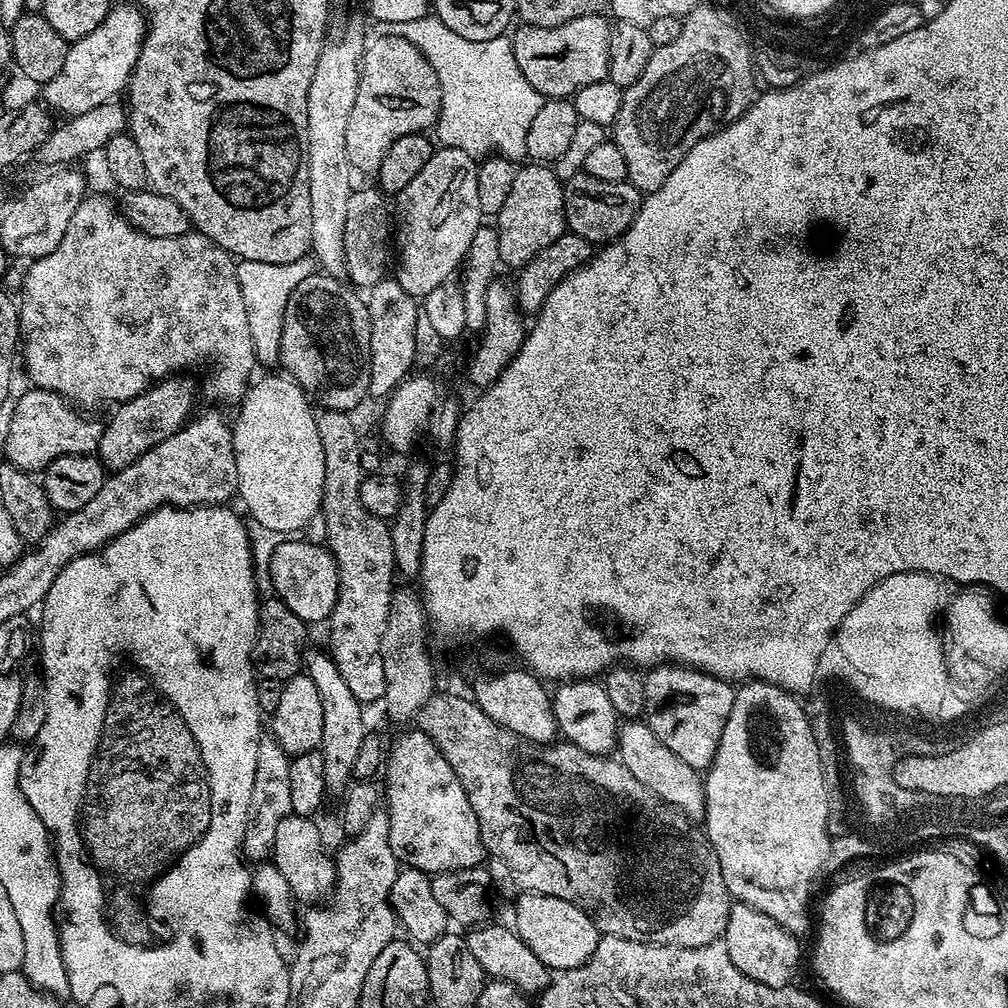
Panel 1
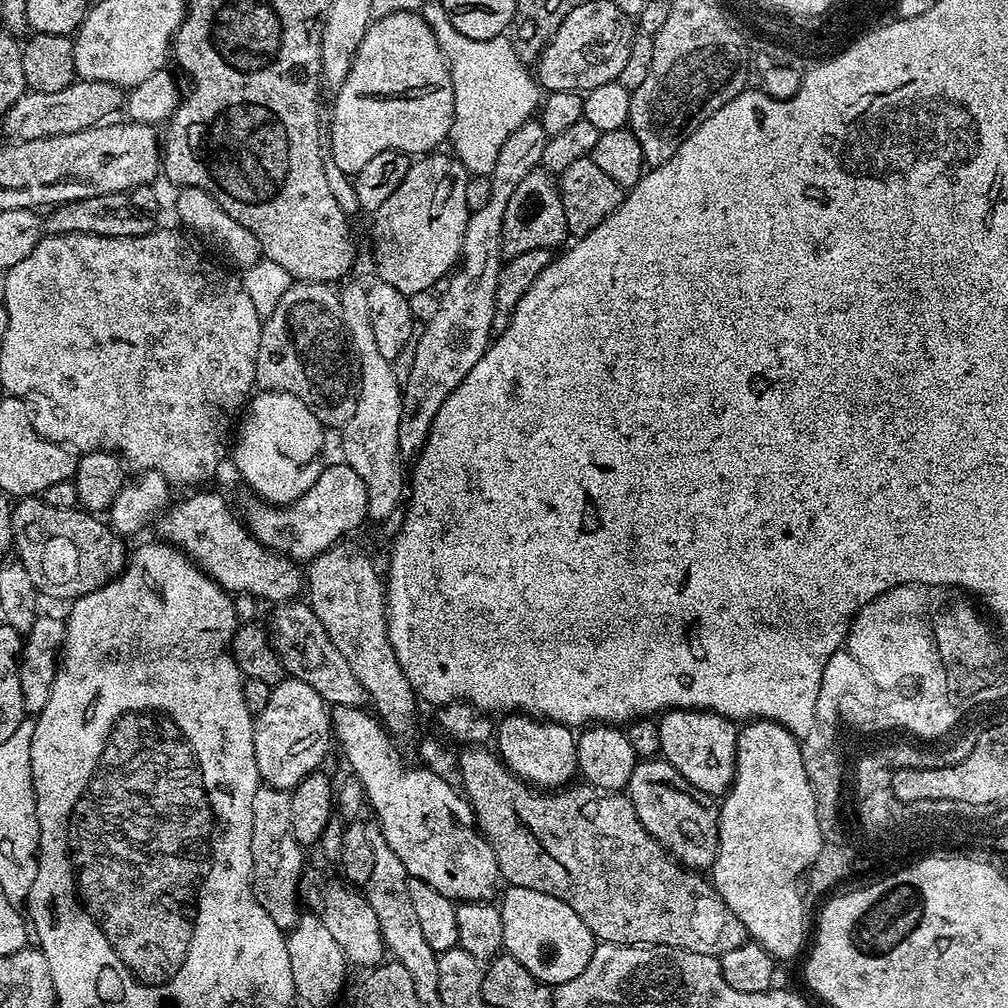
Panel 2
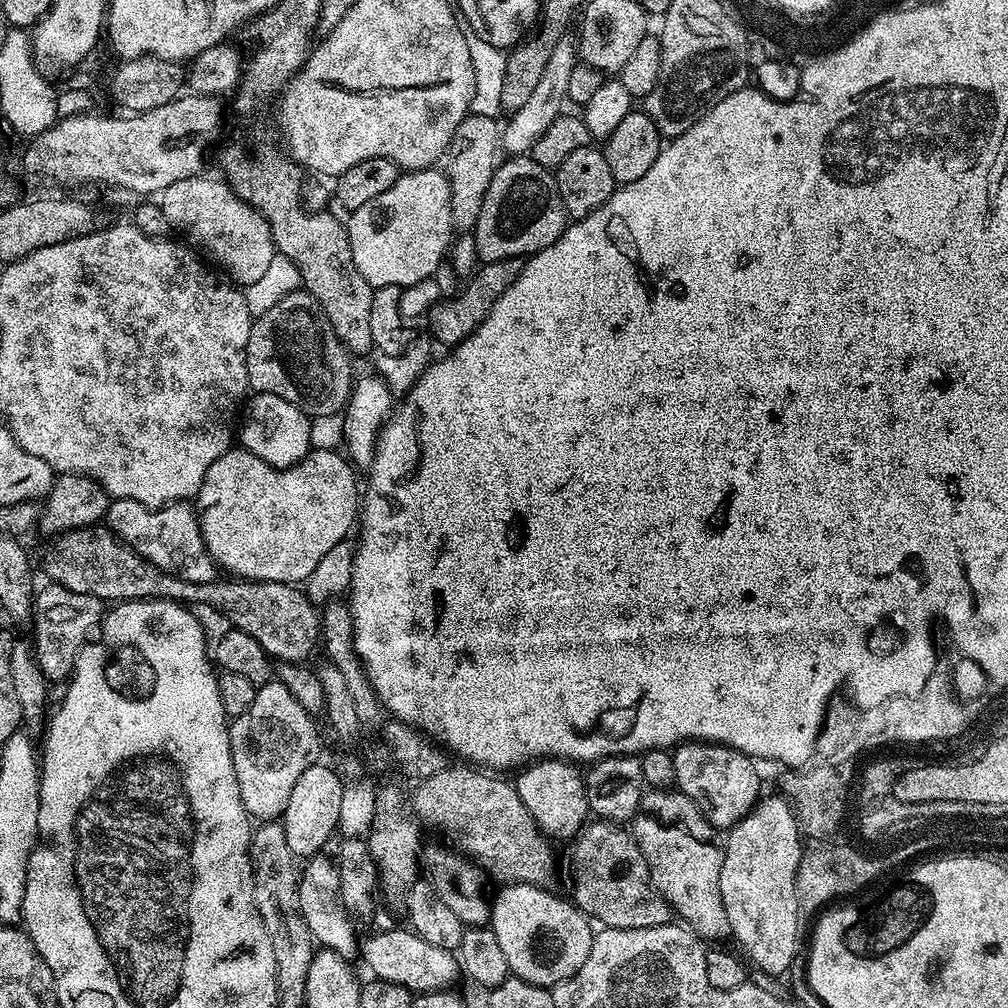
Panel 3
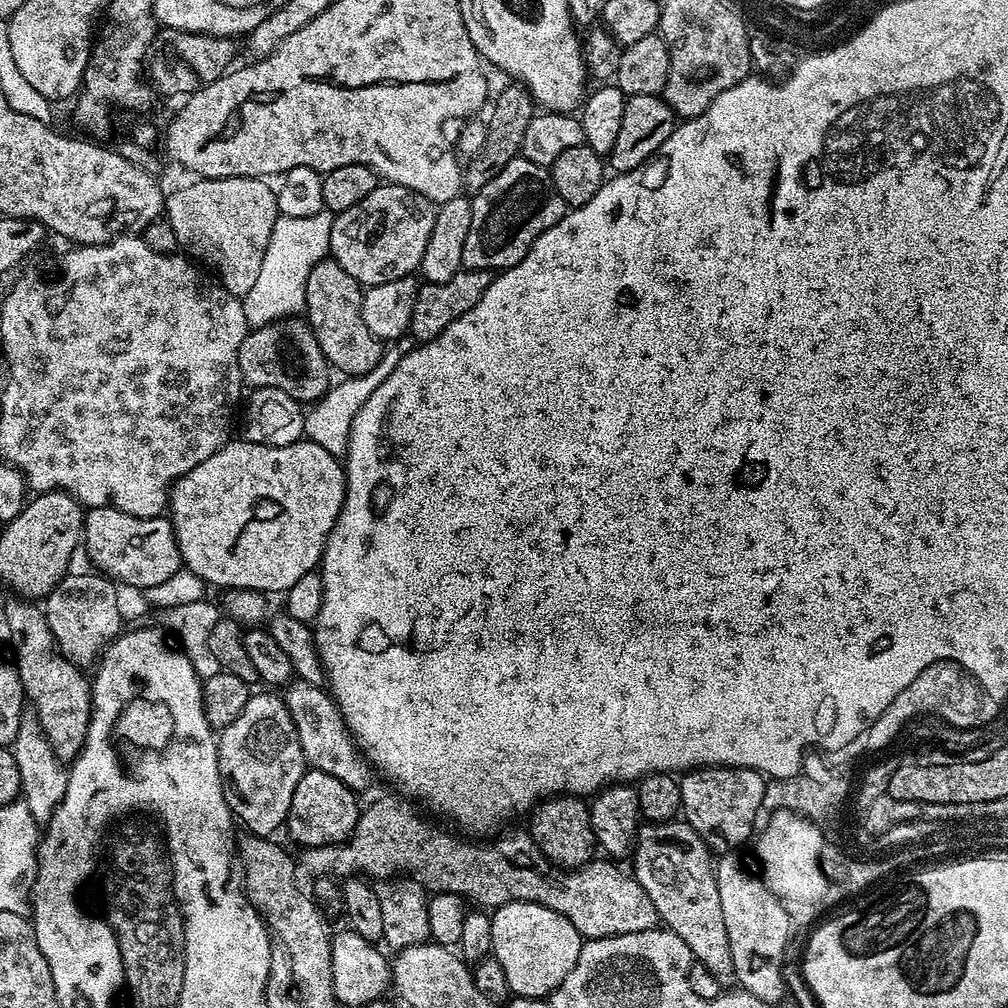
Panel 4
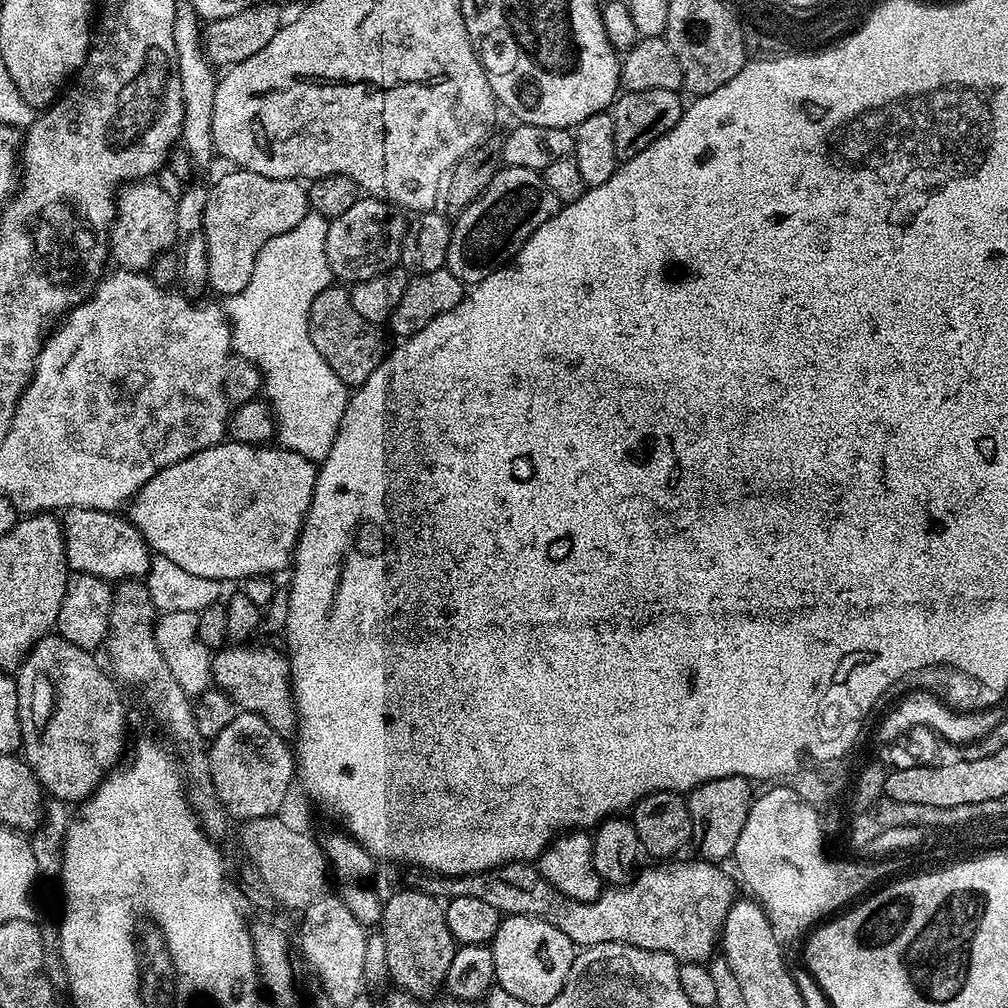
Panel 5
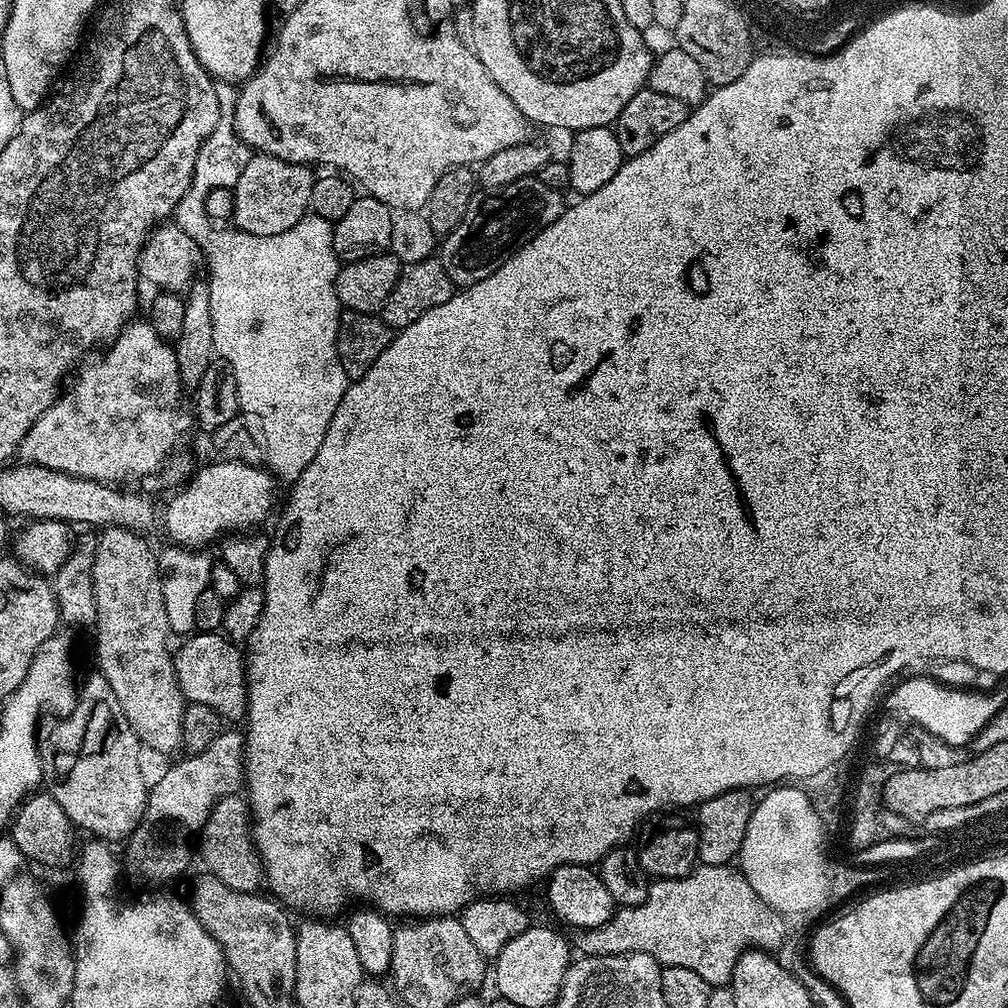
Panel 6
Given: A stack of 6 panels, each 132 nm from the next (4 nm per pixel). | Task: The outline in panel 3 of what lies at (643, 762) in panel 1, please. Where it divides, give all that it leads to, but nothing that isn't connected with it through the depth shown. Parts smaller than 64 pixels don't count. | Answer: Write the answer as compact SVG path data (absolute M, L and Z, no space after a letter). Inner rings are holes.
M679 790L645 791L640 798L640 811L631 821L630 831L635 836L636 843L640 845L653 888L667 900L673 913L691 928L701 941L724 942L720 940L729 939L730 918L726 918L726 906L722 902L720 885L724 850L721 841L716 841L718 830L701 814L698 806L694 806L694 802L687 800Z

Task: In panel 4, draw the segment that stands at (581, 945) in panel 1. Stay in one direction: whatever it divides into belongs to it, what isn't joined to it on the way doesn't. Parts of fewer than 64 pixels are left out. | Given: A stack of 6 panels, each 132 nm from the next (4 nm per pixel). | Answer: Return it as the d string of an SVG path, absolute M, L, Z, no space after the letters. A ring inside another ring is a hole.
M515 900L491 913L491 955L506 973L509 993L513 997L551 997L552 991L574 970L582 937L562 914L534 902Z

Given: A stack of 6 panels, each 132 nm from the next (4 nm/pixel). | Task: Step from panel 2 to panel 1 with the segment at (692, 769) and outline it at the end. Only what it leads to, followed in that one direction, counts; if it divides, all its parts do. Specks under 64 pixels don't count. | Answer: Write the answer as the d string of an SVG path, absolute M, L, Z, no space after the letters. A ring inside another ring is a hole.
M658 664L644 676L646 706L643 719L662 738L662 743L678 754L682 762L698 770L707 770L714 762L716 751L734 706L736 688L727 680L699 672L697 668L685 668L682 664Z

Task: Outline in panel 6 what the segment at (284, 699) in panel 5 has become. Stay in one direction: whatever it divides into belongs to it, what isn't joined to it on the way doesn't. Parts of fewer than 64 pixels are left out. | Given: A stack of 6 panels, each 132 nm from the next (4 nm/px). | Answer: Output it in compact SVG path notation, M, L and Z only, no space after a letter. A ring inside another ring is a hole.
M197 631L185 639L180 649L175 649L172 665L180 692L188 704L210 706L220 715L221 721L243 721L248 707L246 687L246 656L223 631Z

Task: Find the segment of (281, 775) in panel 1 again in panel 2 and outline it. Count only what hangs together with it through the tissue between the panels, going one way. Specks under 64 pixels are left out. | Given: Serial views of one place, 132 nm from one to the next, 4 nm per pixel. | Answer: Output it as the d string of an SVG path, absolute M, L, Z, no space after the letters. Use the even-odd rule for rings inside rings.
M261 786L254 794L254 806L252 807L254 822L252 823L252 833L250 834L252 893L258 902L258 906L262 906L262 910L266 910L266 914L270 914L270 918L274 918L274 926L285 930L291 930L300 921L302 915L302 909L300 909L300 904L302 908L302 879L300 880L300 875L304 872L305 852L305 849L294 838L294 830L290 826L291 801L291 791Z

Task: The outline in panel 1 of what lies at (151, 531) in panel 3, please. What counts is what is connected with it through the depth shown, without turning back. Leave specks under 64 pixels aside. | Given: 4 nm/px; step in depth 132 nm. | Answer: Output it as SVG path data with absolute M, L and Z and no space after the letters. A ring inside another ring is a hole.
M284 538L280 545L272 552L272 588L275 595L298 618L304 620L305 625L323 625L331 616L336 599L338 598L338 570L336 560L323 543L311 544L308 540L294 540L298 538Z

